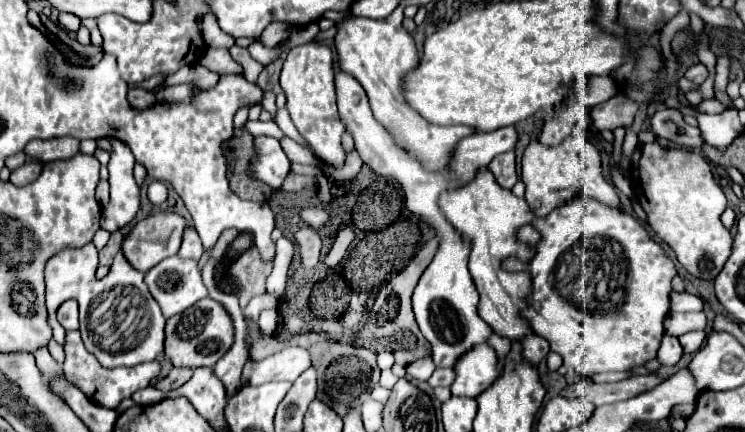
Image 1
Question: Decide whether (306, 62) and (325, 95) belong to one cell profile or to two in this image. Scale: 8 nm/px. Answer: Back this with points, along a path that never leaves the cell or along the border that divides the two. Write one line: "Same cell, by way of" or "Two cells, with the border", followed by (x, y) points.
Same cell, by way of (326, 82)

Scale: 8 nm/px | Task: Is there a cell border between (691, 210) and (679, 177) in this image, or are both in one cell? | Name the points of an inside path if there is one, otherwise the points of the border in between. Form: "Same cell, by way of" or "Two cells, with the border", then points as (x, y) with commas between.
Same cell, by way of (691, 194)

